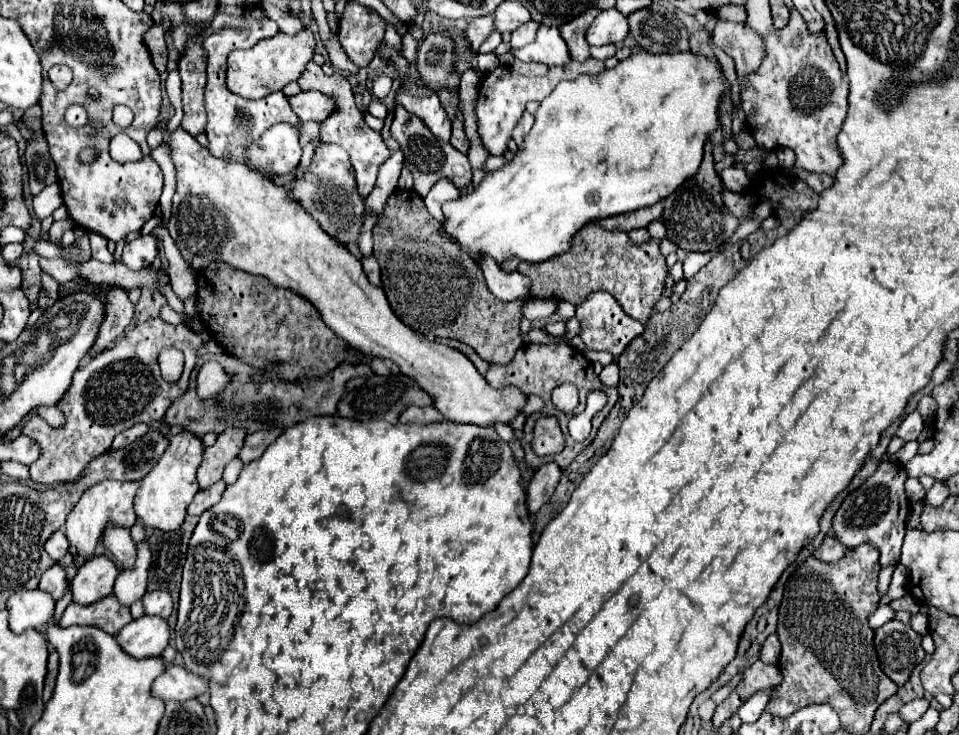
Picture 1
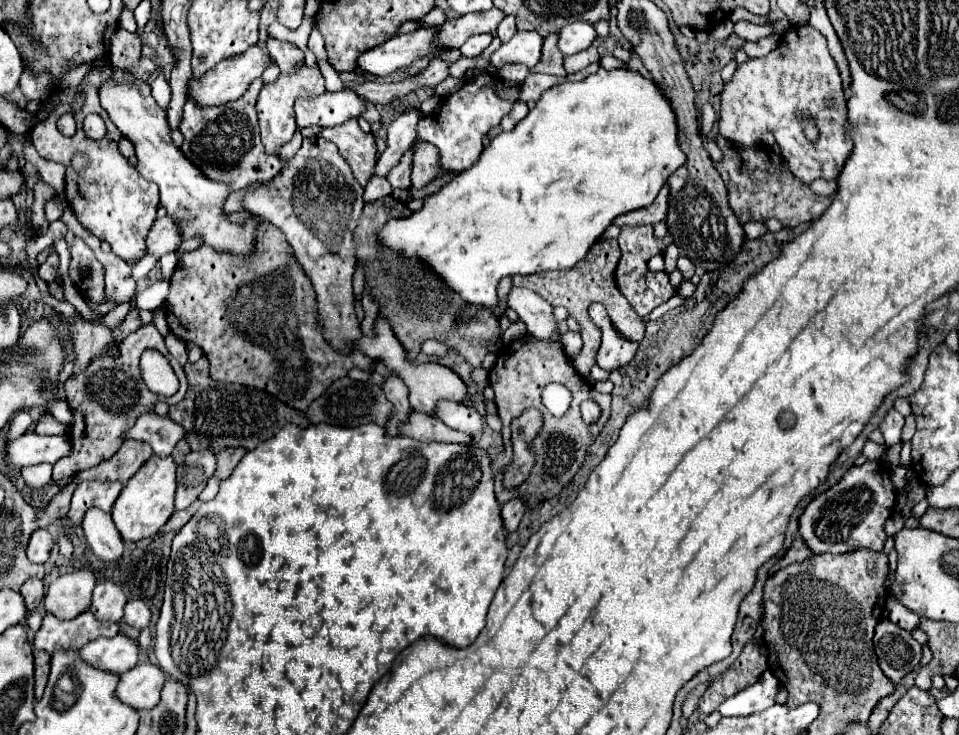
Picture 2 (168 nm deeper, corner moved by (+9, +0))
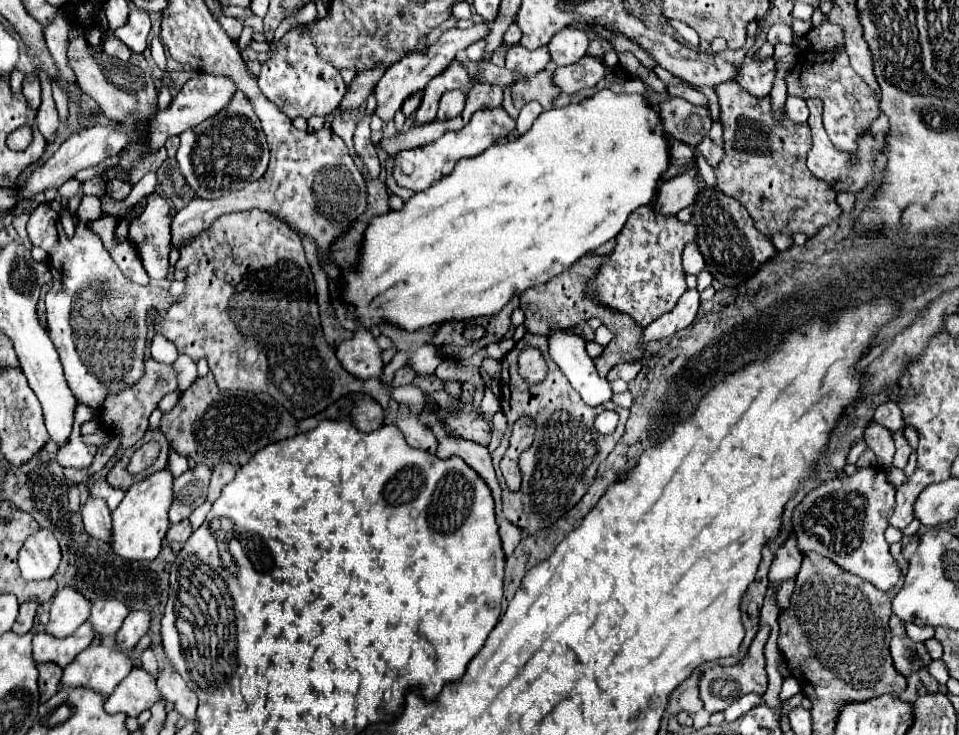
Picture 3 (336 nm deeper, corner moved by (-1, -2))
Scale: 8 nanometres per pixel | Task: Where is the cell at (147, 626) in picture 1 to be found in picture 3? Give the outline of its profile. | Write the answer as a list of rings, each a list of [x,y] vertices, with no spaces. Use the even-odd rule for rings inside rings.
[[[92,644],[64,668],[60,684],[66,688],[86,686],[102,696],[108,696],[130,670],[132,664],[126,654],[102,644]]]

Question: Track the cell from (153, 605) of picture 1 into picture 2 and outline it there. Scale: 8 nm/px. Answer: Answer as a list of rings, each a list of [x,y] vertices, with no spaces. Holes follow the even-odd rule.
[[[130,600],[124,608],[124,620],[138,630],[146,628],[150,624],[150,618],[152,618],[150,606],[144,600]]]

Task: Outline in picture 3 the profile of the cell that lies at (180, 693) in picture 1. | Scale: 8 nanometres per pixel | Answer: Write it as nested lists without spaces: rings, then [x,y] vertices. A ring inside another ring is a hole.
[[[134,668],[106,698],[104,710],[108,714],[122,712],[126,716],[138,716],[142,710],[150,708],[156,700],[160,700],[156,680],[142,668]]]

